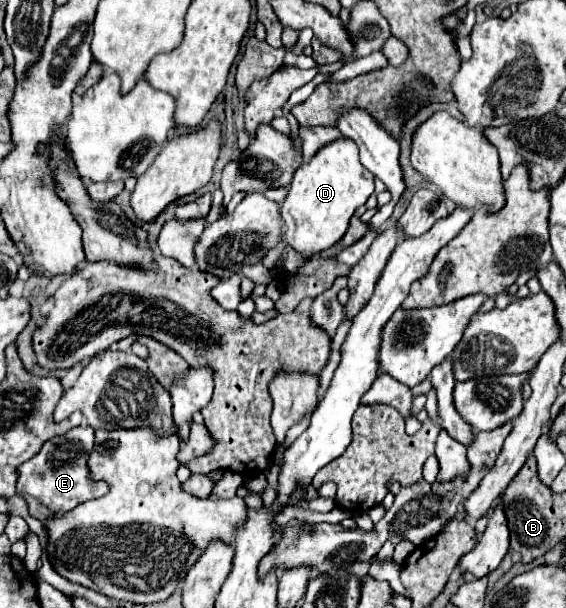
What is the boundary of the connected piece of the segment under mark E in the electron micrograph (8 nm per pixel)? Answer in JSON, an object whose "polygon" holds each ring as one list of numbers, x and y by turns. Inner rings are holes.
{"polygon":[[86,425,74,427,64,435,52,437,48,443,44,443,44,447,36,457,18,467,18,481,16,481,18,495,28,493,42,507,48,507,54,513,68,513,84,501,106,495,108,483,94,481,88,471,88,455,92,451,92,445,94,445,94,429]]}

